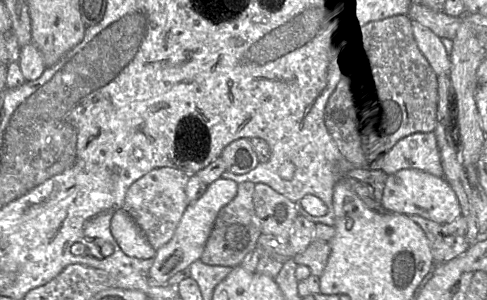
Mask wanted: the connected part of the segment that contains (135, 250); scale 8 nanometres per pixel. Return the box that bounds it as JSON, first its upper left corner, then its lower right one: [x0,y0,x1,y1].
[110,210,157,259]

